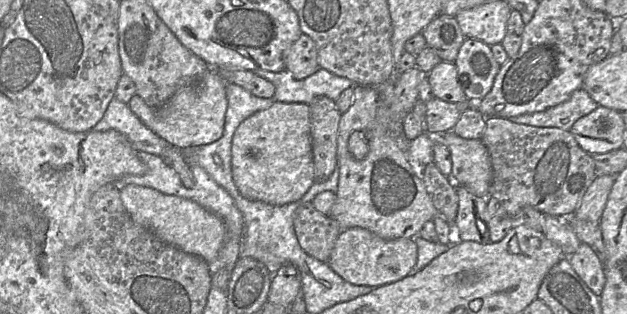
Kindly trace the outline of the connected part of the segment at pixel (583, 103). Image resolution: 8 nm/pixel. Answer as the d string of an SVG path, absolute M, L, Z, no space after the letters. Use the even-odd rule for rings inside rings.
M584 89L575 90L565 102L541 112L523 114L509 120L534 127L555 127L570 131L580 118L594 111L599 104Z

